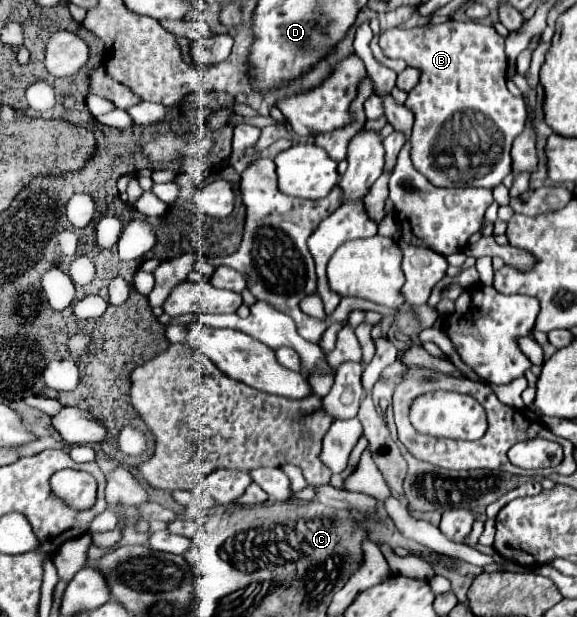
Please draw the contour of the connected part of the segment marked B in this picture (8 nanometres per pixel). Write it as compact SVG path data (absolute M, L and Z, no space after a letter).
M448 20L438 26L418 26L412 30L390 28L378 40L388 58L402 58L408 66L420 68L420 80L408 94L404 106L414 114L412 130L412 164L434 186L482 186L494 188L510 174L510 144L522 132L526 122L526 106L522 98L514 98L506 88L506 54L504 38L494 26L466 20Z

